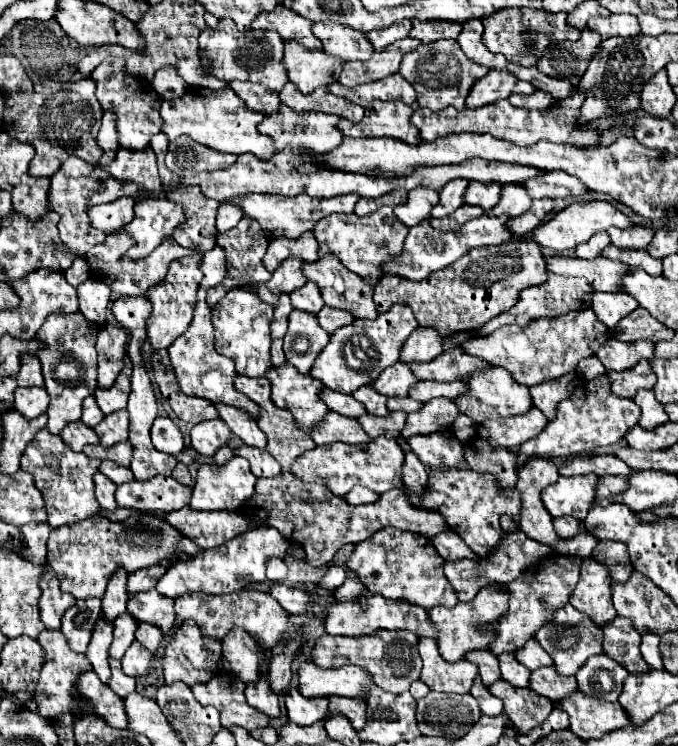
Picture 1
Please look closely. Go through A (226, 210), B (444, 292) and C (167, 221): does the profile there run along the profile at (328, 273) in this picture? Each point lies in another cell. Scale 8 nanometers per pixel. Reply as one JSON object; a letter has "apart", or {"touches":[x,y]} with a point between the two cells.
{"A":"apart","B":{"touches":[373,300]},"C":"apart"}

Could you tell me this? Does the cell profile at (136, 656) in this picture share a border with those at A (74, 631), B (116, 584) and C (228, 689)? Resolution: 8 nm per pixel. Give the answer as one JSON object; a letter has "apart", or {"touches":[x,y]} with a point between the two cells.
{"A":"apart","B":"apart","C":"apart"}

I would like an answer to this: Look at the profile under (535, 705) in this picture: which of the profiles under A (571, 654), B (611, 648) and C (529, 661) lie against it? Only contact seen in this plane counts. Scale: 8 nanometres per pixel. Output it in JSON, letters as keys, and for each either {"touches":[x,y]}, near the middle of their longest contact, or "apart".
{"A":"apart","B":"apart","C":"apart"}

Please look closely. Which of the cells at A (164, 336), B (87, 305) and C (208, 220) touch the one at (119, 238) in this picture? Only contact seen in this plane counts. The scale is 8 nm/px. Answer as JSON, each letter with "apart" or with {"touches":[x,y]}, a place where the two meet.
{"A":{"touches":[167,270]},"B":{"touches":[102,282]},"C":{"touches":[182,246]}}

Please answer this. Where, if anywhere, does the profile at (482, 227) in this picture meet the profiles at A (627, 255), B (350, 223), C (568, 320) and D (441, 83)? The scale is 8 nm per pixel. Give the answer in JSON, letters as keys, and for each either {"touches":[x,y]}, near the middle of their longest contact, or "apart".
{"A":"apart","B":{"touches":[401,254]},"C":"apart","D":"apart"}

